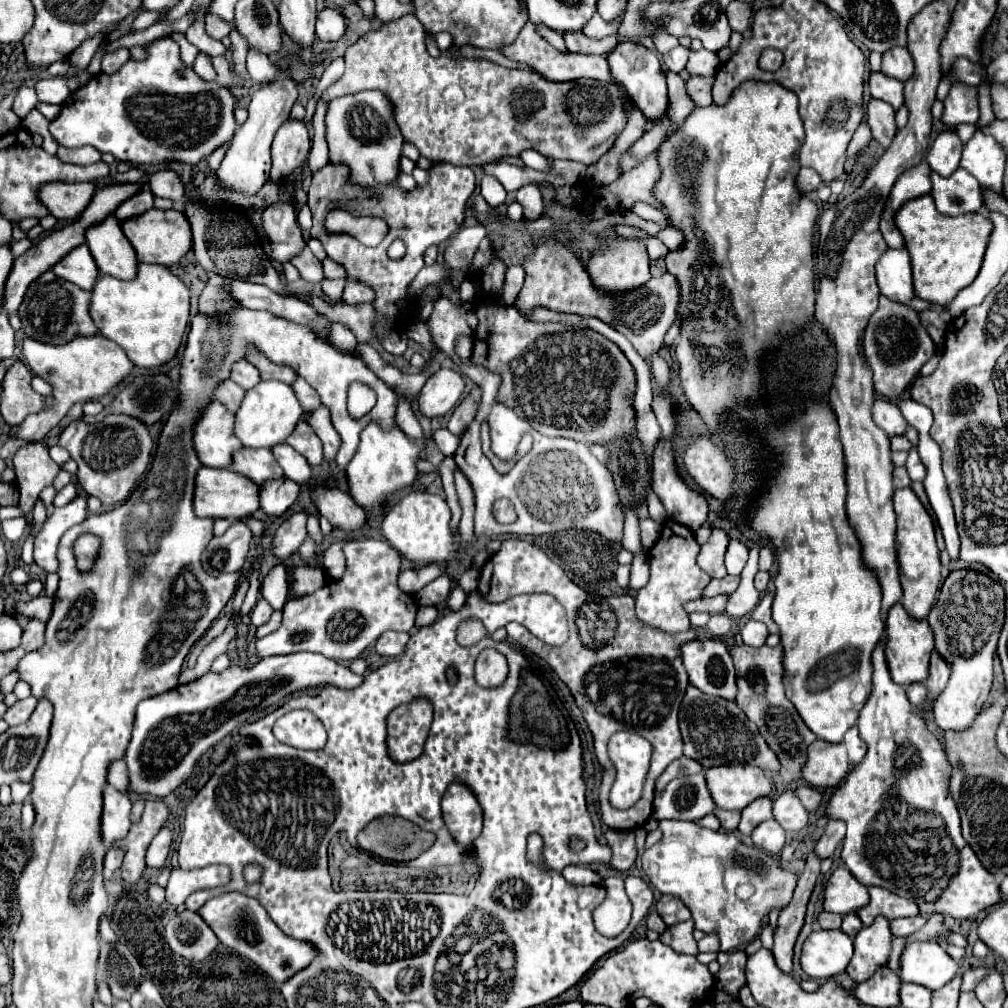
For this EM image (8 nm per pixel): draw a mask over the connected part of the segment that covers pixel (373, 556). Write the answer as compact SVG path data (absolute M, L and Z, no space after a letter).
M356 539L346 543L346 571L340 579L328 581L312 595L292 599L284 605L282 625L256 641L260 657L288 655L296 651L322 653L330 659L356 659L372 641L386 631L410 631L418 603L398 587L402 557L386 541Z

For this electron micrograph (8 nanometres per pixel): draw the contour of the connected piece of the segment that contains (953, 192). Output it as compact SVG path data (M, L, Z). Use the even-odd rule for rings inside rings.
M958 167L952 177L930 173L930 179L932 179L930 195L936 201L936 209L942 215L976 213L982 209L984 203L980 195L980 183L962 167Z

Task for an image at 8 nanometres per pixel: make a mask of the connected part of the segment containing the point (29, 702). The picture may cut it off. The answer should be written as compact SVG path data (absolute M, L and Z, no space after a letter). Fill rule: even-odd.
M30 695L28 699L22 699L22 701L14 703L14 705L6 711L4 721L6 721L8 725L22 725L22 723L26 723L26 721L30 719L30 715L32 715L34 709L36 709L36 705L38 705L38 699Z

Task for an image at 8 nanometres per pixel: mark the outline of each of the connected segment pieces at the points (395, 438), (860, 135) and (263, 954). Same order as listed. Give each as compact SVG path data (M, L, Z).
M370 423L370 427L360 433L360 445L346 467L346 479L352 499L364 509L368 521L384 517L394 505L396 495L412 485L412 481L416 479L414 465L418 459L418 451L420 447L412 439L408 439L400 429L382 431L378 425Z
M862 123L858 129L856 129L856 133L854 133L854 137L852 137L852 141L850 141L850 145L848 145L848 159L852 159L868 141L870 141L870 137L872 137L872 133L870 133L870 129L868 129L868 125L866 123Z
M240 891L222 893L222 895L206 901L198 909L198 915L214 931L214 935L220 939L222 945L226 945L228 949L236 951L240 957L246 957L252 963L256 963L266 975L270 975L278 983L284 983L294 973L304 969L316 955L314 947L310 947L308 943L302 943L302 941L286 937L276 927L276 923L268 917L264 907L256 899L246 897Z

